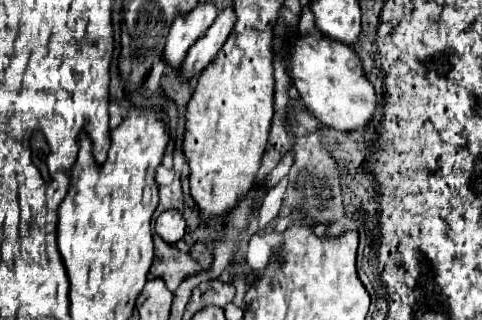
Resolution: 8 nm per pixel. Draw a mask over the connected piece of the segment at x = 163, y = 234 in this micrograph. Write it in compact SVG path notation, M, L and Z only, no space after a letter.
M166 210L156 218L154 230L168 244L174 244L184 236L184 218L178 210Z

